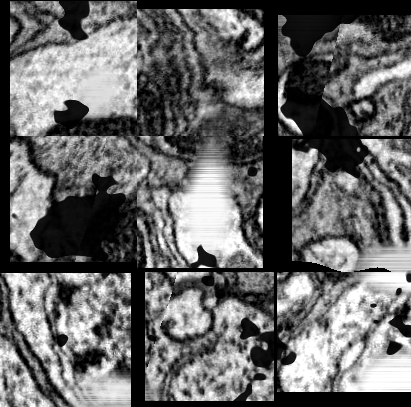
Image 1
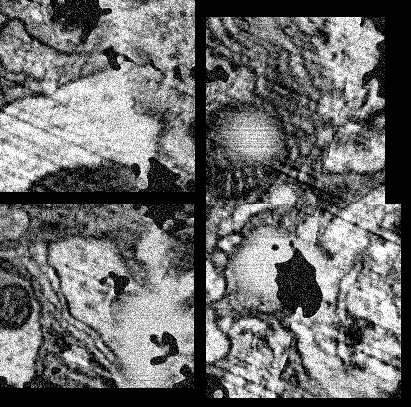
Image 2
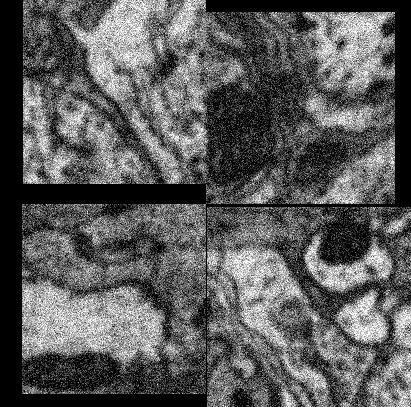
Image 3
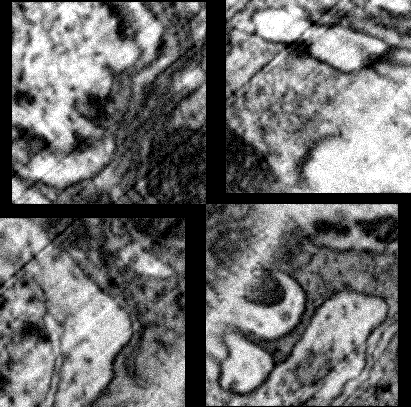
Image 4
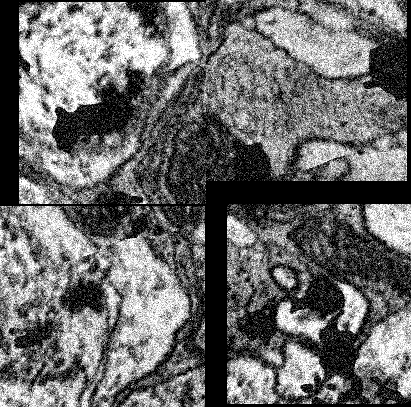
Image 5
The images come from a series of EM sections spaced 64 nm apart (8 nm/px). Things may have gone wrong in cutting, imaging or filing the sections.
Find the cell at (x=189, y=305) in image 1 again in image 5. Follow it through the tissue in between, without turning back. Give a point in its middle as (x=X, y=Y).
(x=304, y=374)

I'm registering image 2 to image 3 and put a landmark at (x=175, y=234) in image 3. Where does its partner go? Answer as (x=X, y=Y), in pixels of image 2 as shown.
(x=150, y=49)

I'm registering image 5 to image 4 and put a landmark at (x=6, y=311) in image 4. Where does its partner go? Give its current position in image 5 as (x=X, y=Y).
(x=65, y=275)

